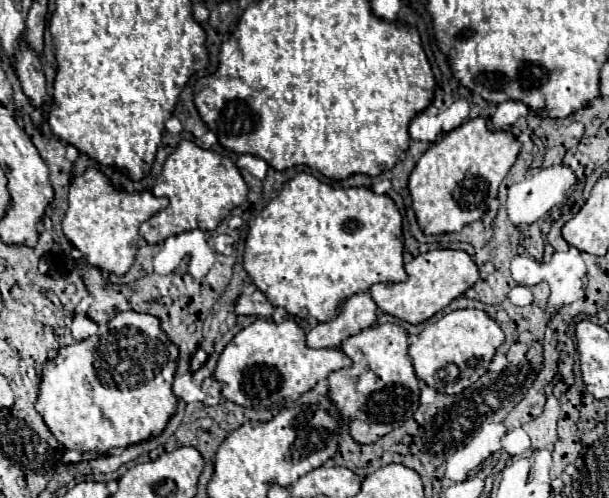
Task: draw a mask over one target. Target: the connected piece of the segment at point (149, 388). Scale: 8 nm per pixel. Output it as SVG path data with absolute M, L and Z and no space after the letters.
M123 311L111 319L111 329L103 325L99 335L59 349L57 355L45 363L35 409L65 449L95 451L103 455L111 447L129 447L163 433L167 421L177 411L177 397L171 391L175 371L177 345L165 335L159 319L149 313Z

